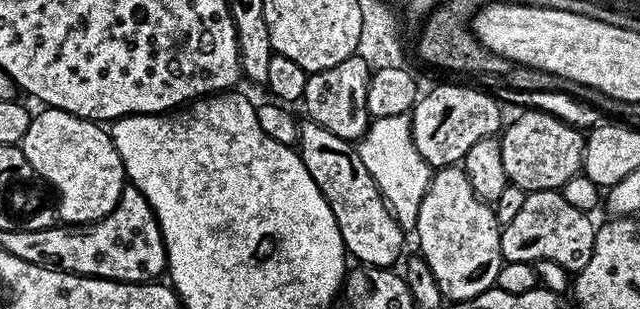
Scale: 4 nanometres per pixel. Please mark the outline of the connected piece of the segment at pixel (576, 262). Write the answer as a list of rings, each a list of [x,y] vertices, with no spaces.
[[[542,190],[530,192],[526,202],[522,202],[522,211],[511,222],[503,225],[500,234],[500,254],[505,261],[549,260],[558,262],[558,266],[575,274],[581,272],[590,262],[594,246],[597,225],[592,224],[593,217],[566,202],[560,190]]]

